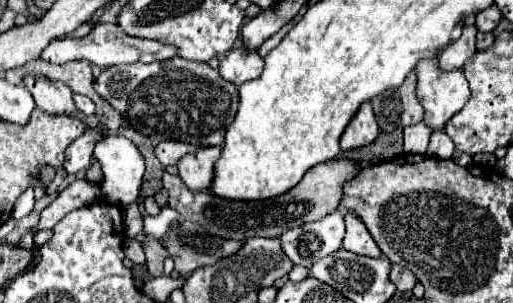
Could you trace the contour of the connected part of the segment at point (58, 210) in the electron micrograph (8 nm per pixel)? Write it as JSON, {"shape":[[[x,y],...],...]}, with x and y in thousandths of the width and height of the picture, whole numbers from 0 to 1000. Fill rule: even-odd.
{"shape":[[[164,584],[160,591],[148,591],[144,604],[136,604],[129,624],[121,624],[113,637],[113,650],[78,703],[78,729],[74,743],[58,749],[51,762],[47,782],[39,782],[39,795],[31,802],[35,815],[43,822],[55,822],[58,815],[58,795],[66,789],[66,762],[78,762],[78,756],[101,756],[129,703],[144,696],[144,690],[156,690],[172,670],[183,670],[187,657],[199,657],[199,630],[195,630],[195,611],[179,604],[179,597],[168,597]]]}

